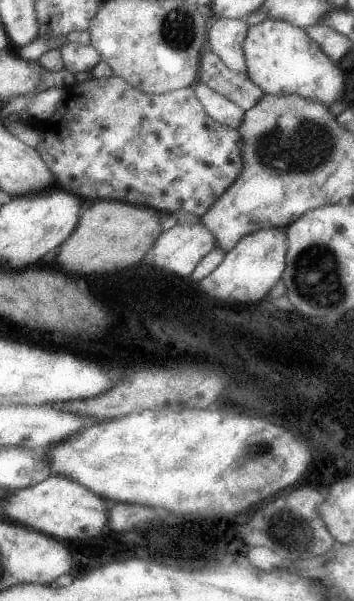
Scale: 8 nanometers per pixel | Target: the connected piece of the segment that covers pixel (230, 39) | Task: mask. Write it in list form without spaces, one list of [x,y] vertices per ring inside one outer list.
[[[217,17],[209,23],[207,41],[214,54],[232,72],[246,72],[242,44],[247,31],[244,18]]]

